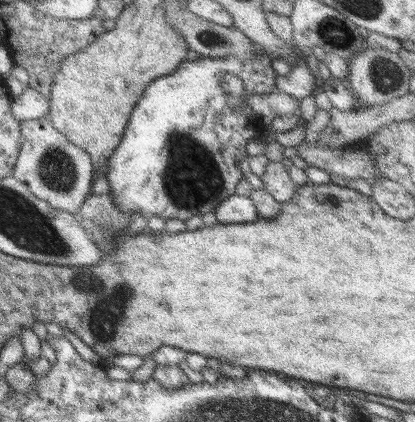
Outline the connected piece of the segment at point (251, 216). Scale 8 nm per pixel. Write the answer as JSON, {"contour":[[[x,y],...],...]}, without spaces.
{"contour":[[[234,194],[214,209],[218,224],[246,224],[259,218],[253,201],[246,196]]]}

